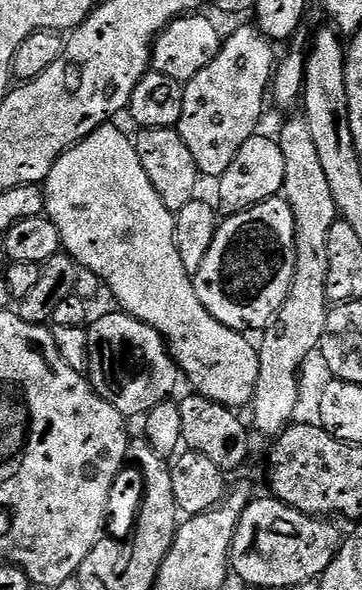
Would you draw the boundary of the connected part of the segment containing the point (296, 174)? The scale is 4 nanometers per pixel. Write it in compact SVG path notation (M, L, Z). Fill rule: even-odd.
M304 117L286 118L282 125L279 142L283 149L285 162L285 185L283 197L291 205L295 217L295 277L287 293L287 301L265 328L260 336L259 381L253 387L253 423L254 432L261 435L280 436L281 432L294 422L297 402L301 399L301 387L297 384L297 374L301 366L309 359L309 354L321 346L324 327L327 325L331 304L327 297L327 237L331 225L338 222L339 212L335 197L331 197L331 188L327 176L323 174L323 165L319 162L319 152L311 129Z

